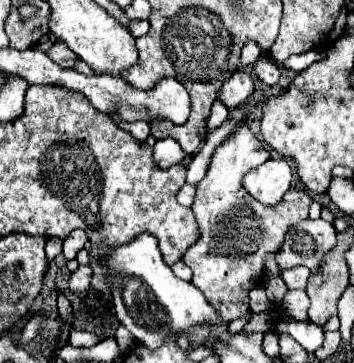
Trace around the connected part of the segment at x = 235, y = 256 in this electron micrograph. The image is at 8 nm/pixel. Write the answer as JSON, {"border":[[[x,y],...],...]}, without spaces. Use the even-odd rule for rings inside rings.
{"border":[[[240,127],[230,139],[216,147],[206,177],[196,185],[192,211],[200,225],[200,239],[184,253],[182,261],[192,269],[192,285],[196,285],[224,321],[248,317],[248,291],[262,281],[264,259],[284,241],[286,229],[308,217],[312,199],[302,193],[286,193],[284,199],[270,207],[258,203],[244,189],[242,179],[254,167],[266,163],[270,151],[254,137],[248,127]],[[236,219],[236,223],[232,223]]]}

